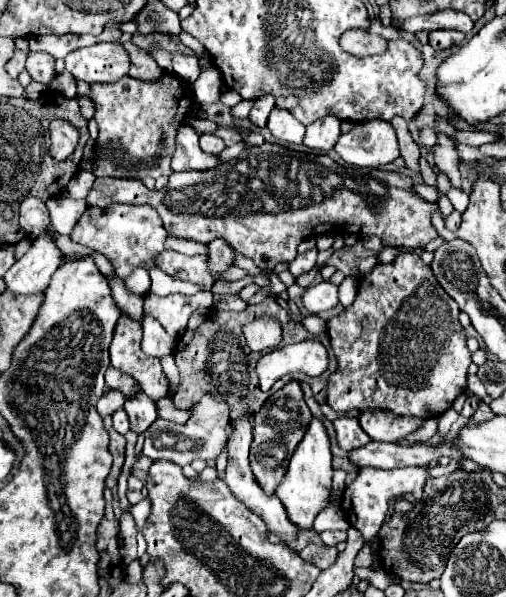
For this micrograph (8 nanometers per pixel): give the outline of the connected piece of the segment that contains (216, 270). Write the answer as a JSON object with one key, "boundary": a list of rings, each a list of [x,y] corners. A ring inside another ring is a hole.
{"boundary":[[[222,238],[212,240],[208,244],[208,270],[210,270],[210,274],[216,280],[222,280],[222,274],[230,266],[234,266],[234,256],[236,256],[236,252],[226,240],[222,240]]]}

